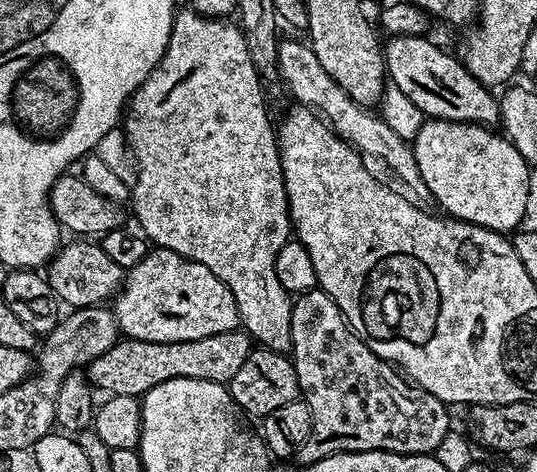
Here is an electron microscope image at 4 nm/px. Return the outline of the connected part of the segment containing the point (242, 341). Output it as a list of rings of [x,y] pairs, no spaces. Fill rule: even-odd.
[[[240,329],[203,336],[203,340],[182,342],[140,342],[134,338],[125,338],[117,341],[106,354],[87,367],[88,383],[98,391],[109,390],[110,395],[130,396],[143,396],[151,388],[176,378],[228,384],[250,354],[249,341],[250,335]]]

